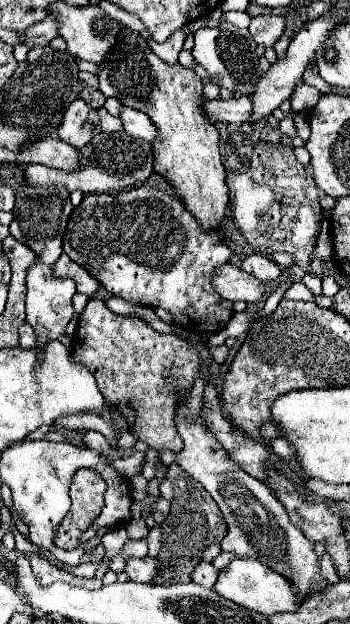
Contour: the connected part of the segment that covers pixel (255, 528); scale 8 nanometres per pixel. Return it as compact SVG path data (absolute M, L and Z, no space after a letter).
M177 388L177 408L175 408L175 426L179 436L185 442L185 448L175 454L175 462L197 482L203 484L203 488L211 494L211 498L221 508L225 522L227 522L227 536L221 540L221 550L233 552L237 558L255 558L261 564L267 564L271 570L281 574L289 584L295 588L297 598L307 600L313 594L323 592L329 584L325 576L321 574L319 556L315 554L313 542L295 528L287 516L287 510L281 506L275 492L243 472L237 464L231 462L229 454L223 450L223 446L211 436L211 430L203 424L203 416L207 414L207 408L203 406L199 412L199 418L189 418L189 398L191 390Z

